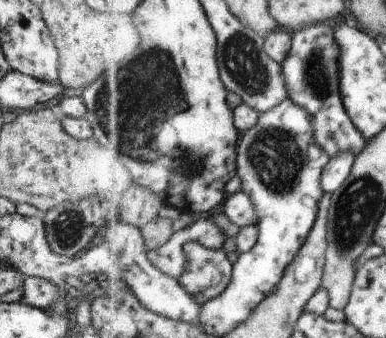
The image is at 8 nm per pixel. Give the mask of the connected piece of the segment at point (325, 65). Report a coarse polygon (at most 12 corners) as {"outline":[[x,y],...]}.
{"outline":[[328,21],[298,30],[281,63],[329,161],[368,141],[340,91]]}

